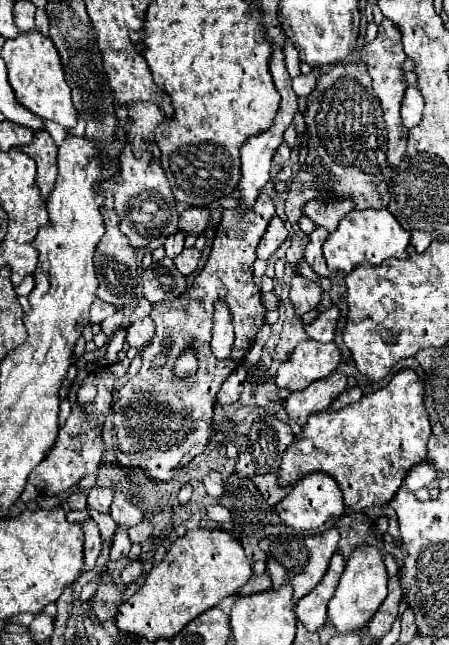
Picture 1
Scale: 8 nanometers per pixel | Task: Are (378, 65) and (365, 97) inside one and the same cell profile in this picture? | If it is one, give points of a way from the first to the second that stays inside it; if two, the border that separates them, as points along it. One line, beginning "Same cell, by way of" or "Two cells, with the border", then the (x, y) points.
Two cells, with the border (360, 57), (368, 66), (368, 73), (373, 81), (373, 90), (381, 103), (386, 126), (387, 160), (392, 167), (396, 167)

